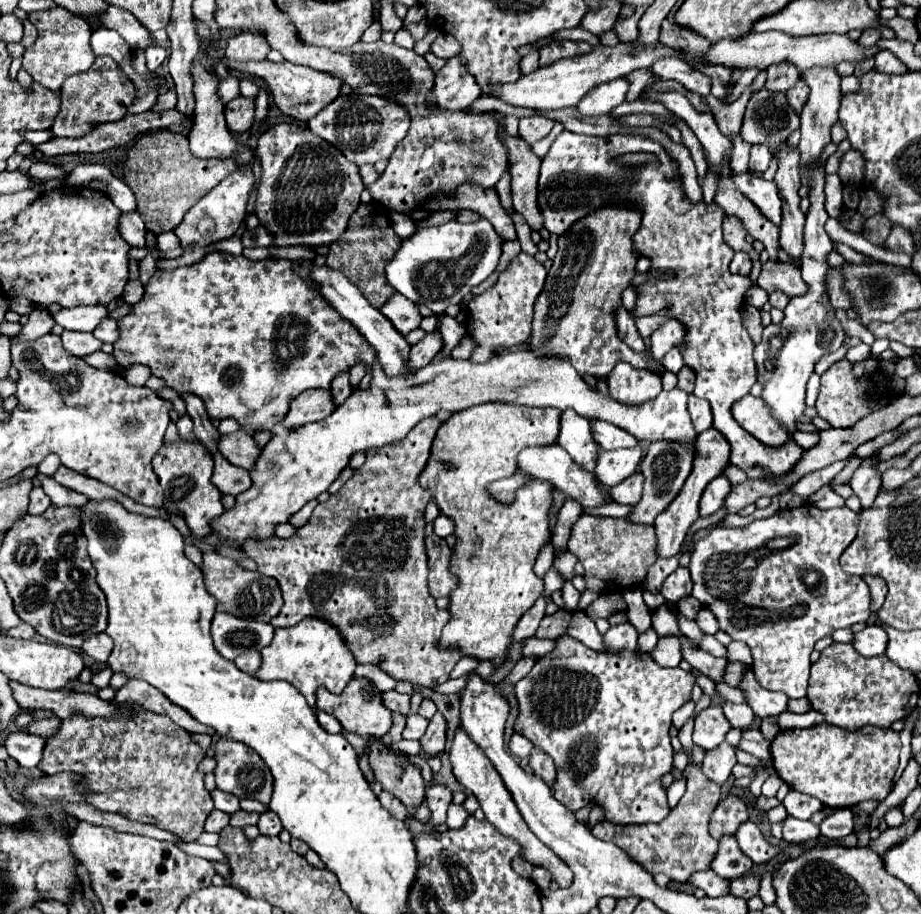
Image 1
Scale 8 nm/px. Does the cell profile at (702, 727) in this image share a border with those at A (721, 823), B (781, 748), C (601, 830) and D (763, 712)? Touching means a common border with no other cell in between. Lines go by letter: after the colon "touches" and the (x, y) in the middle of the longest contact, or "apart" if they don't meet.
A: apart
B: apart
C: touches (692, 731)
D: apart

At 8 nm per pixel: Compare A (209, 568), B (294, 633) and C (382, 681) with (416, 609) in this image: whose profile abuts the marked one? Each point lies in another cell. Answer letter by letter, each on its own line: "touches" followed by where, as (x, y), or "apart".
A: touches (280, 590)
B: touches (328, 622)
C: touches (380, 668)

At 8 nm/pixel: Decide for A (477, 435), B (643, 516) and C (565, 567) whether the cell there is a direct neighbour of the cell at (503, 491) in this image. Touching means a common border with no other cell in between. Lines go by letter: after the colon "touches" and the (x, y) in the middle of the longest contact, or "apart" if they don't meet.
A: touches (515, 490)
B: apart
C: apart

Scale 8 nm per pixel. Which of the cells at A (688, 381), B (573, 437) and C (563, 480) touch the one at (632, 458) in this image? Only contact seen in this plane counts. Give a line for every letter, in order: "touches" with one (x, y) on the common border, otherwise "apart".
A: apart
B: touches (595, 464)
C: touches (600, 481)

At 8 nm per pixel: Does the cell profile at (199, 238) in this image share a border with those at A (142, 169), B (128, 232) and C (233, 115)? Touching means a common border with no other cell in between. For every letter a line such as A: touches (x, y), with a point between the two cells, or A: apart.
A: touches (204, 195)
B: apart
C: apart

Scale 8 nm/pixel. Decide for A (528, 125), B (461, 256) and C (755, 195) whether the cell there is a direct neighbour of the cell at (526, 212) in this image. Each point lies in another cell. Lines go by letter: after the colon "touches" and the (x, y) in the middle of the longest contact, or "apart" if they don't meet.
A: touches (525, 141)
B: apart
C: apart

